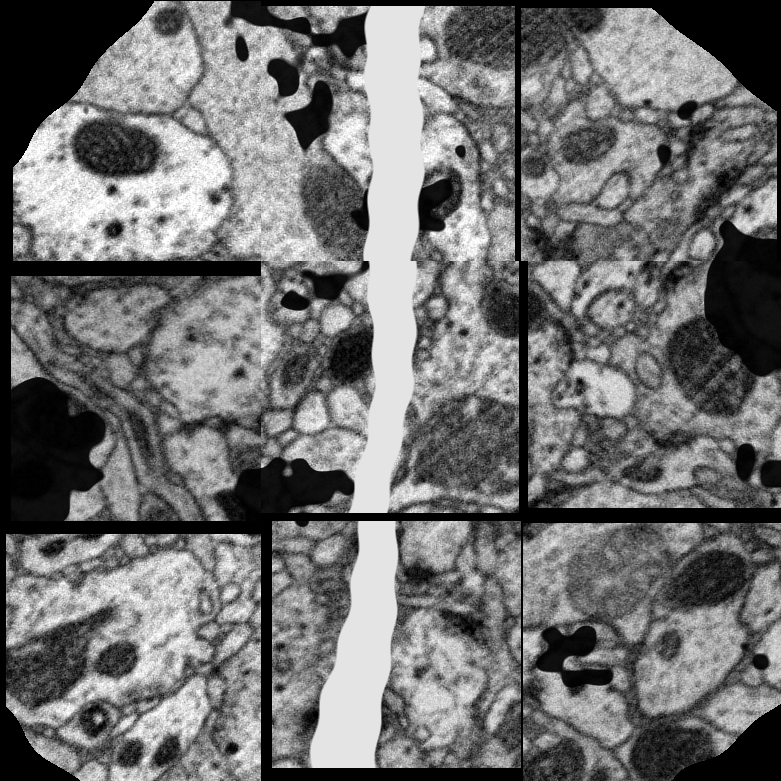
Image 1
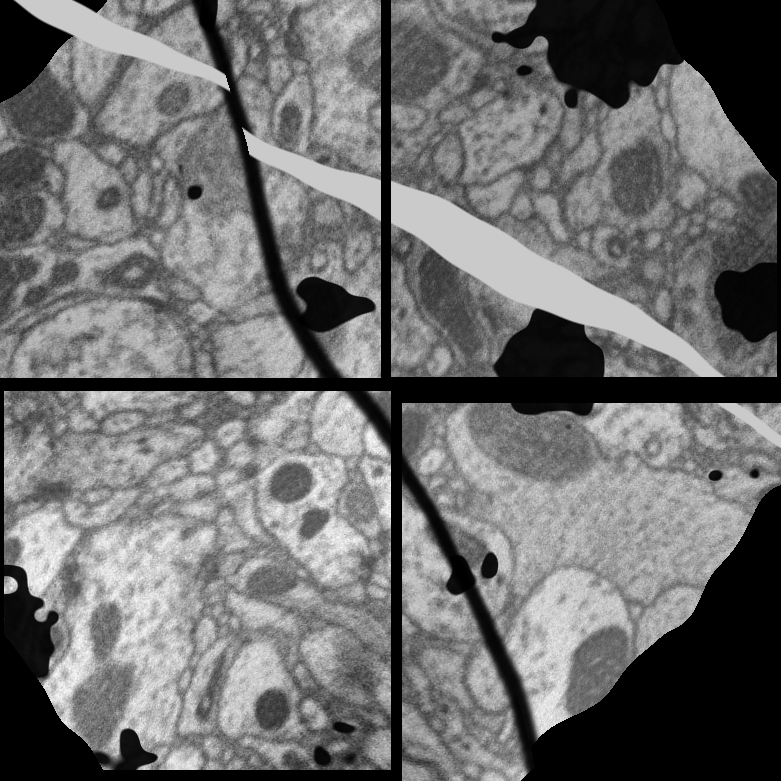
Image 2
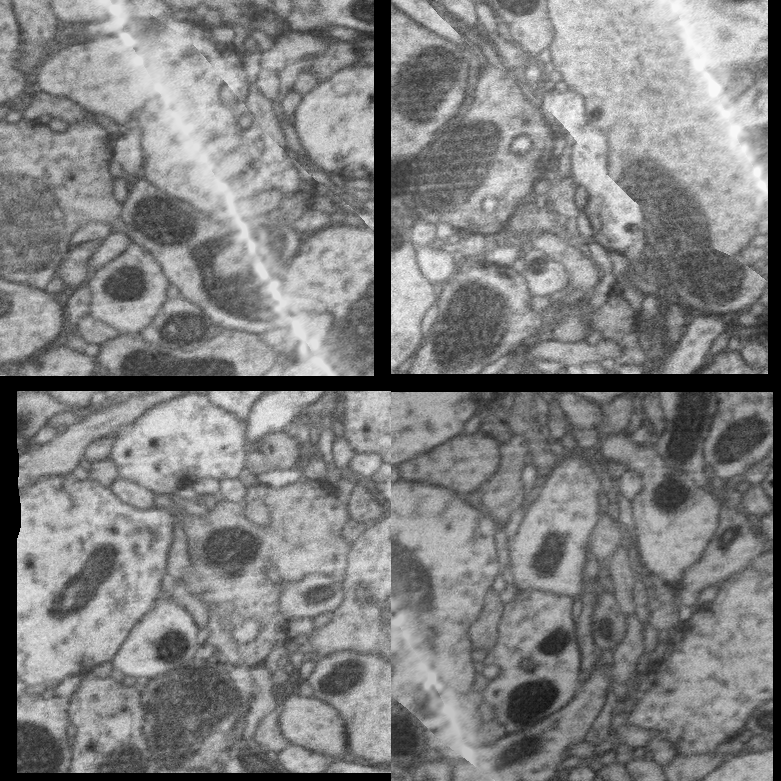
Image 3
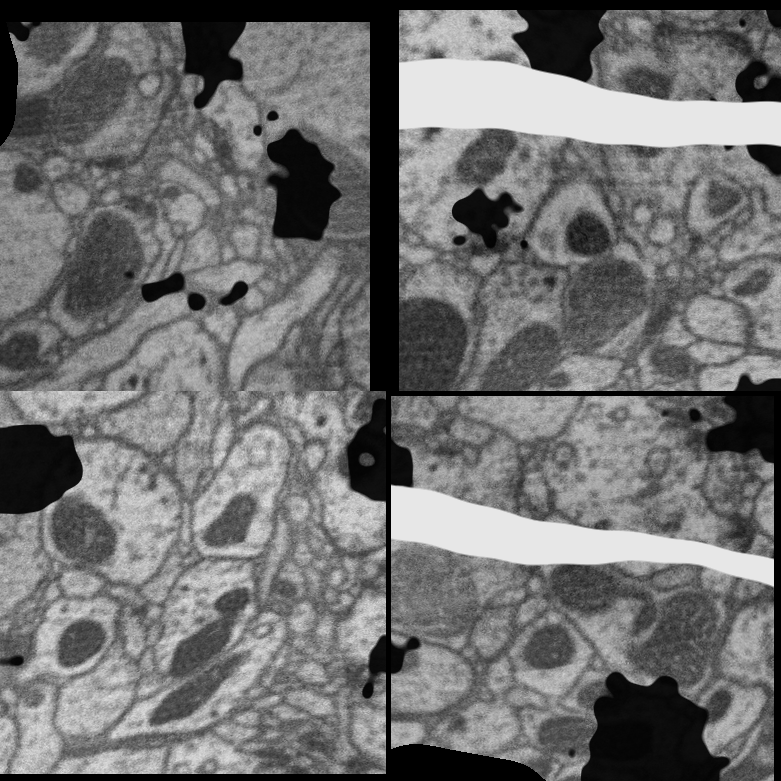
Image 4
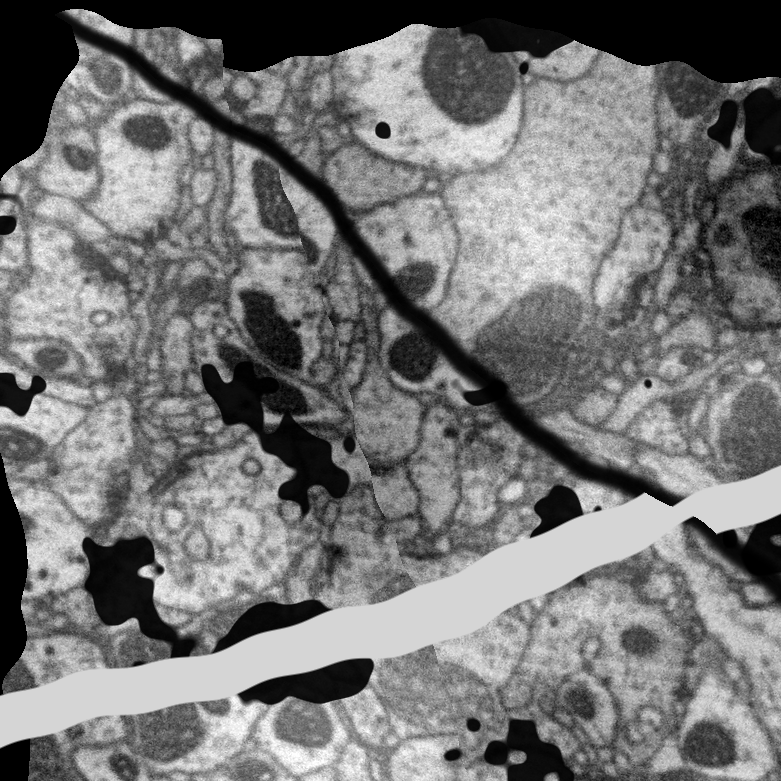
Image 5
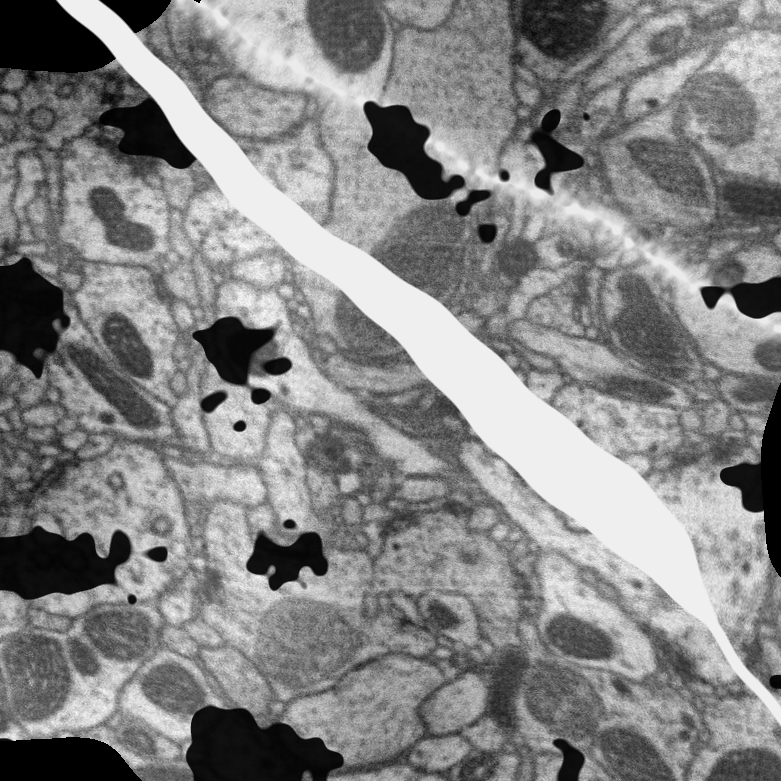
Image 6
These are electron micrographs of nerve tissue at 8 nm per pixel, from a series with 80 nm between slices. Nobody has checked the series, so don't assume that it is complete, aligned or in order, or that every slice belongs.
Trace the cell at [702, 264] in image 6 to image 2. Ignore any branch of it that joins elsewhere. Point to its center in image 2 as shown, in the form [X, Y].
[689, 192]

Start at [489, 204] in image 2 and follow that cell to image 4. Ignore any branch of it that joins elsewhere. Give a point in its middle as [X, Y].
[222, 320]

